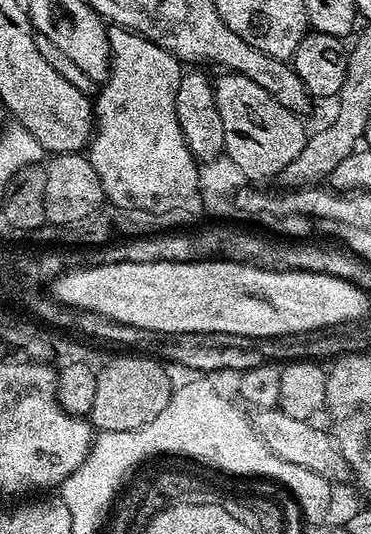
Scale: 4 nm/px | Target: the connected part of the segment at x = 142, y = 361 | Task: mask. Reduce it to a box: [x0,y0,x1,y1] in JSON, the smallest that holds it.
[89,355,173,431]

